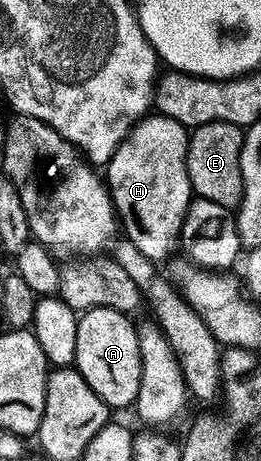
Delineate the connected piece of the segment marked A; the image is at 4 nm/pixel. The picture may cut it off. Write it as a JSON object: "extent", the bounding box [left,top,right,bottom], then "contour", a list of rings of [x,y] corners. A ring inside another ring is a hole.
{"extent":[74,307,142,410],"contour":[[[110,307],[85,309],[79,314],[76,326],[76,360],[74,367],[94,387],[98,395],[108,404],[109,410],[124,409],[133,404],[138,395],[138,383],[142,379],[142,359],[138,347],[137,326],[127,313],[119,313]]]}

